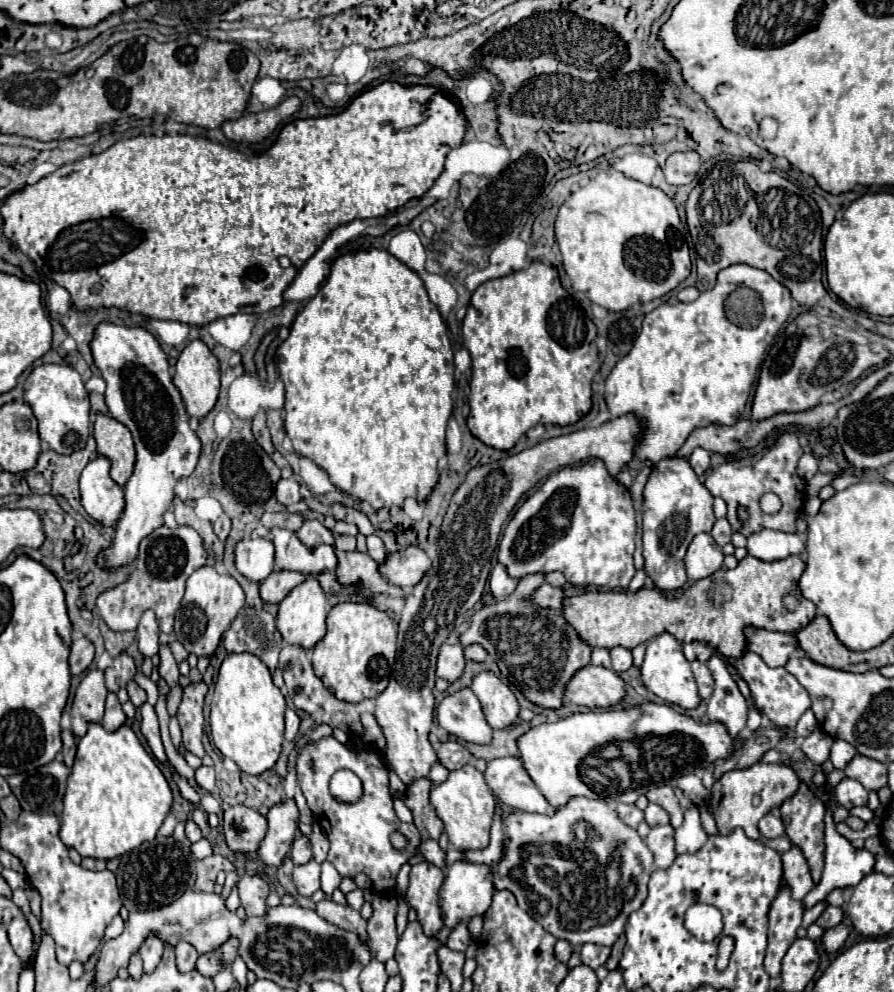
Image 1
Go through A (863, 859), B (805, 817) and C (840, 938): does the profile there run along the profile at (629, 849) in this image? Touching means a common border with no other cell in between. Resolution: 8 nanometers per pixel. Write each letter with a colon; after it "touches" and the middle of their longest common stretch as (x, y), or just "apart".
A: apart
B: apart
C: apart

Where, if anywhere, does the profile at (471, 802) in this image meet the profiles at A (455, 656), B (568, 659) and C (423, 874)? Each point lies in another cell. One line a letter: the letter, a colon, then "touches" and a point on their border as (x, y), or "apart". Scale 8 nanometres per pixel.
A: apart
B: apart
C: apart

